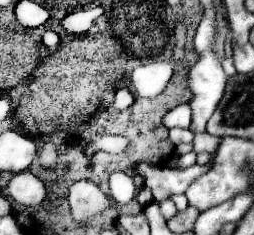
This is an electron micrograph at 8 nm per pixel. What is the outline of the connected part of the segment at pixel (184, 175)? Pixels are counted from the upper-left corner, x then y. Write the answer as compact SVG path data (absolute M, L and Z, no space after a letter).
M215 155L211 157L211 161L207 165L191 165L187 169L181 169L181 171L169 171L165 167L153 167L153 165L145 165L147 169L151 171L139 171L141 177L145 177L145 183L151 187L153 191L153 203L161 203L163 199L169 199L171 195L177 195L177 193L183 193L185 187L189 185L189 181L197 179L199 175L207 173L215 163Z

